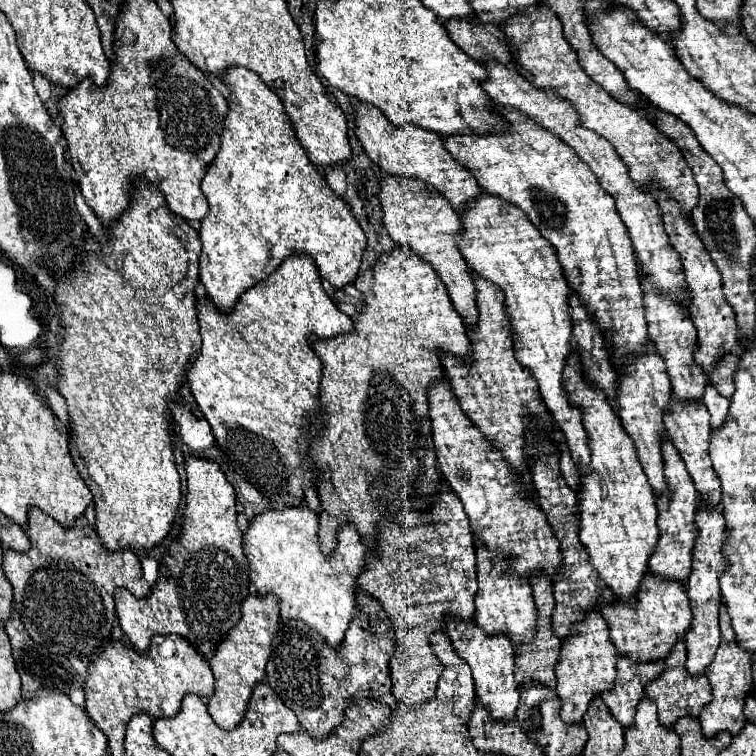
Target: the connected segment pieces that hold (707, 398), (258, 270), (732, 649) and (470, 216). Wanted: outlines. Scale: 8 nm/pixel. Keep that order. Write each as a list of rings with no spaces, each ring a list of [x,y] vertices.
[[[707,385],[705,395],[703,395],[703,405],[707,407],[707,411],[711,415],[711,429],[713,431],[719,429],[725,423],[725,417],[727,417],[727,411],[729,411],[729,399],[721,397],[715,387]]]
[[[245,67],[229,69],[223,85],[229,93],[229,115],[221,133],[221,151],[201,181],[201,191],[209,201],[209,213],[201,221],[199,231],[199,239],[203,243],[199,273],[207,299],[219,311],[229,313],[247,289],[269,277],[283,259],[299,253],[315,261],[319,275],[329,281],[331,287],[343,289],[345,285],[353,285],[367,245],[365,233],[353,217],[349,205],[329,189],[325,177],[299,145],[301,141],[295,135],[289,115],[285,113],[283,101],[257,73]]]
[[[721,605],[719,627],[721,627],[721,645],[719,645],[717,655],[715,655],[713,663],[709,665],[709,671],[707,671],[707,679],[711,683],[713,695],[711,695],[711,703],[705,705],[705,709],[699,715],[699,723],[701,723],[703,735],[707,739],[711,739],[711,737],[715,737],[715,735],[719,735],[723,731],[727,731],[731,735],[737,735],[741,731],[741,727],[747,723],[747,719],[743,715],[743,705],[745,705],[747,695],[751,693],[751,687],[753,687],[751,685],[753,683],[751,657],[749,657],[747,651],[741,651],[737,647],[735,633],[733,633],[733,627],[731,627],[731,621],[729,621],[725,605]]]
[[[483,193],[481,201],[473,201],[473,205],[469,205],[469,209],[461,215],[461,223],[463,235],[457,239],[461,245],[459,249],[471,269],[479,277],[497,285],[505,295],[505,315],[511,325],[515,357],[535,377],[541,401],[563,431],[579,475],[585,475],[591,461],[591,449],[583,427],[583,411],[581,407],[569,403],[561,383],[573,337],[567,303],[571,289],[561,273],[553,247],[541,237],[541,233],[537,233],[537,227],[525,217],[525,213],[521,213],[521,209],[489,193]]]

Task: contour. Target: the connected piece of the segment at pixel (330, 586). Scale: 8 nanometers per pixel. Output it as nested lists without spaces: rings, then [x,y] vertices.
[[[285,507],[281,511],[265,511],[257,515],[251,523],[249,529],[243,535],[243,549],[249,559],[249,579],[259,595],[275,595],[281,607],[281,617],[283,621],[289,619],[299,619],[305,625],[313,627],[329,647],[337,649],[343,639],[345,631],[349,629],[355,607],[357,607],[357,577],[361,575],[361,569],[365,569],[365,545],[359,539],[359,533],[355,527],[347,525],[341,529],[339,545],[333,553],[333,557],[323,557],[319,549],[319,521],[317,515],[309,507]]]

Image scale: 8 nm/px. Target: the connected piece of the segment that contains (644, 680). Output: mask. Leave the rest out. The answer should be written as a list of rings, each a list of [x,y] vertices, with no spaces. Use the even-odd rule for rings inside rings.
[[[623,657],[619,659],[615,687],[613,687],[613,691],[603,693],[601,699],[609,707],[613,719],[617,723],[621,723],[623,729],[627,729],[627,725],[633,723],[637,705],[645,695],[643,693],[645,685],[655,681],[657,677],[661,677],[663,669],[665,669],[663,661],[641,665],[641,663],[623,659]]]

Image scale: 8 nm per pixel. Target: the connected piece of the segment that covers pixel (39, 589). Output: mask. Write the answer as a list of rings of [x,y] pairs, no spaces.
[[[39,509],[29,511],[27,535],[31,539],[31,549],[27,553],[5,549],[5,557],[3,557],[5,577],[13,585],[15,609],[21,615],[21,621],[25,621],[25,629],[33,637],[33,641],[37,641],[37,645],[45,645],[49,653],[57,653],[63,657],[77,655],[91,663],[99,647],[103,647],[107,641],[119,641],[113,633],[117,615],[115,615],[115,603],[111,593],[115,593],[117,589],[127,589],[139,599],[151,593],[151,587],[143,579],[137,553],[135,551],[107,553],[97,533],[87,525],[85,517],[77,519],[77,523],[71,529],[65,529]]]

